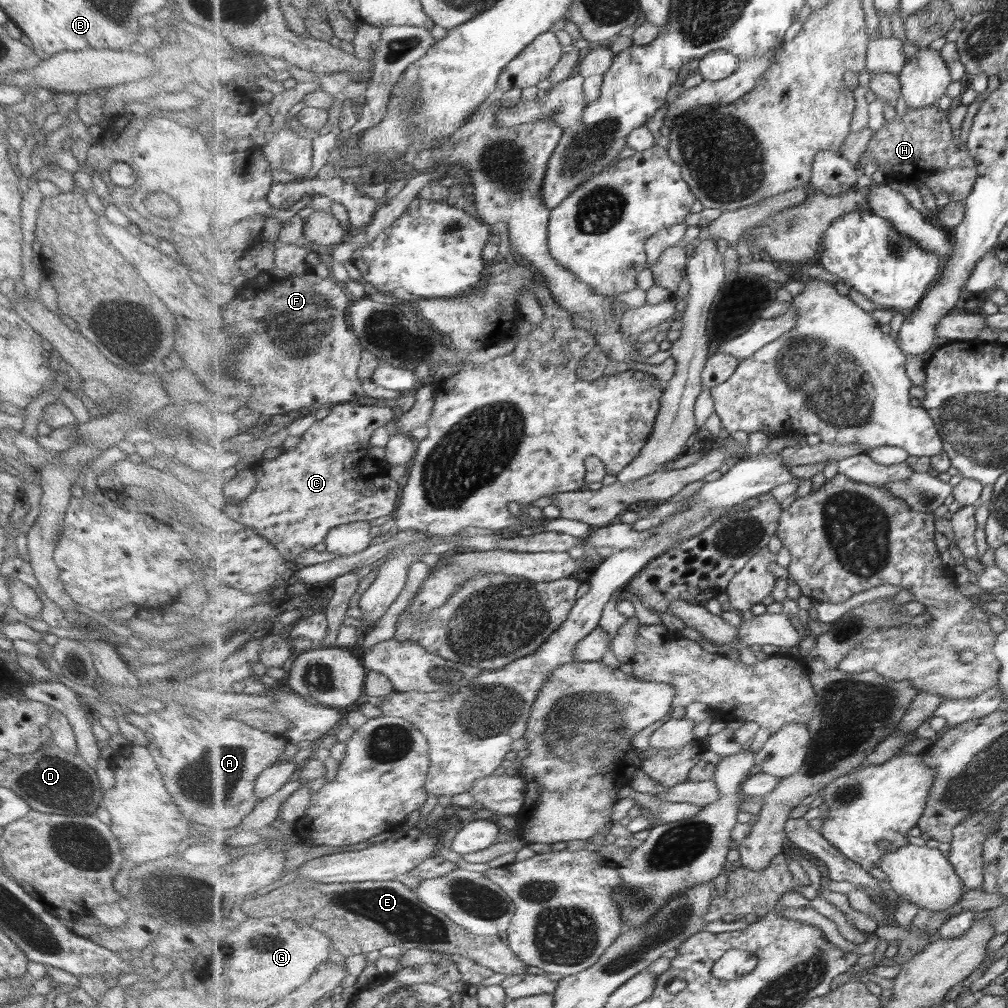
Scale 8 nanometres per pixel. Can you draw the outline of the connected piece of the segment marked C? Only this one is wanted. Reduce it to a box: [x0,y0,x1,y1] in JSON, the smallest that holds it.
[216,403,403,563]

